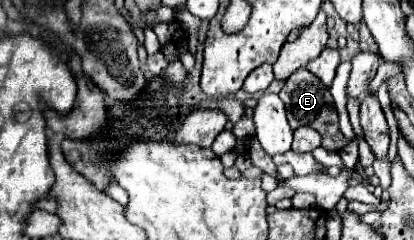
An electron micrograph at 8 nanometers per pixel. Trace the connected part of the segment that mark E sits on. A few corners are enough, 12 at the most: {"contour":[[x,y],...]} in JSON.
{"contour":[[306,68],[280,90],[288,122],[308,122],[322,146],[338,152],[338,128],[330,90]]}

